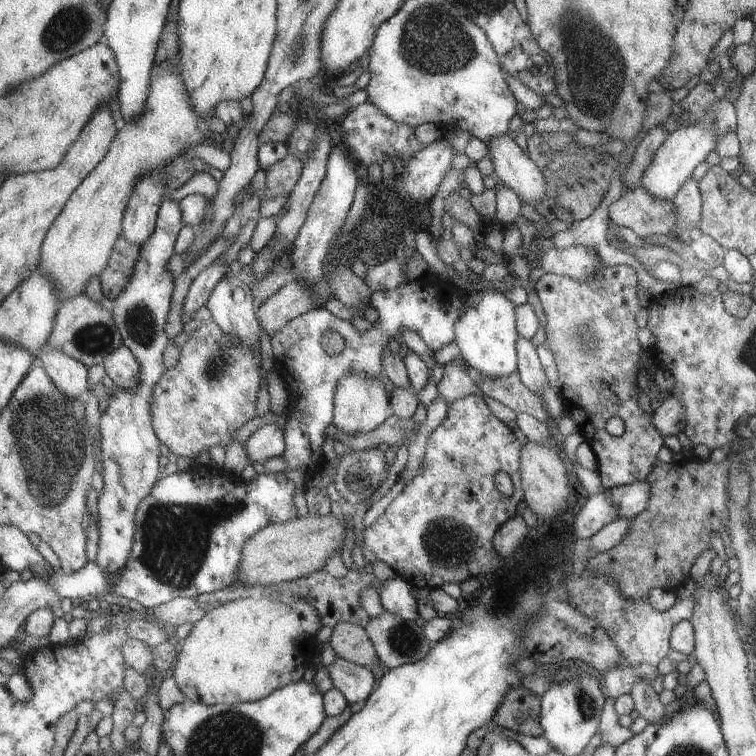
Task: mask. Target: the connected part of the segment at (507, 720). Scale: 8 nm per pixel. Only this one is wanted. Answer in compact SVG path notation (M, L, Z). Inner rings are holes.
M515 684L491 722L497 728L511 730L515 734L525 734L533 738L543 736L541 696Z

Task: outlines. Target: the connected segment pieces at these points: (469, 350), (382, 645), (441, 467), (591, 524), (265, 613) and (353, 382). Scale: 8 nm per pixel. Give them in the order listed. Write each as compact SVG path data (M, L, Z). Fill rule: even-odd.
M495 290L467 294L467 306L453 324L463 364L485 378L507 378L517 370L517 342L521 340L519 332L515 332L517 318L513 318L513 304L501 294Z
M391 612L371 618L367 630L381 654L381 662L389 670L421 662L421 658L425 658L435 646L429 638L425 638L421 626Z
M463 396L447 406L445 420L431 432L425 452L425 464L415 478L411 478L405 488L389 502L387 512L367 530L365 534L365 556L369 562L383 560L399 578L407 580L417 588L441 588L445 582L457 582L475 576L479 582L485 574L499 564L499 556L493 548L493 534L501 524L515 516L515 508L523 498L519 484L521 456L519 442L513 438L511 430L501 424L477 396ZM495 472L507 472L513 480L513 494L503 496L493 486Z
M607 492L589 494L589 498L583 504L583 508L575 516L573 536L575 536L575 540L591 538L597 530L601 530L603 526L607 526L615 518L617 518L617 508L607 498Z
M273 596L261 598L241 598L235 602L227 602L211 610L197 626L191 628L189 636L179 646L179 658L173 666L173 678L179 690L195 702L203 702L207 706L215 704L249 704L259 702L271 696L275 690L289 686L291 682L303 680L307 670L313 670L319 660L321 642L319 632L323 630L323 618L311 598L295 598L291 604L275 600Z
M347 374L339 380L337 396L335 396L335 428L347 434L369 434L377 430L389 416L391 416L391 396L385 384L387 374L381 374L379 378L369 374Z

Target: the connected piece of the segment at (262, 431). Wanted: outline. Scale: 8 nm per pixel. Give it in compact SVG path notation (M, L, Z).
M265 424L265 426L259 426L249 442L245 442L247 450L249 450L249 456L251 460L257 460L259 464L269 460L269 458L275 458L275 456L283 456L285 450L287 450L287 438L285 438L285 430L281 432L277 424Z

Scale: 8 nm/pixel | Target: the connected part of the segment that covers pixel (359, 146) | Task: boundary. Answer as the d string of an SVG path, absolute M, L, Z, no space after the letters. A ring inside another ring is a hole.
M365 102L359 108L351 110L351 114L345 118L345 122L341 124L341 132L343 132L343 142L349 146L349 152L353 154L353 158L359 158L365 166L373 166L373 164L383 164L383 160L389 156L391 160L395 160L397 156L403 158L403 164L407 164L407 160L417 154L423 146L413 138L413 128L405 126L405 124L397 124L393 122L383 110L379 110L375 104Z

